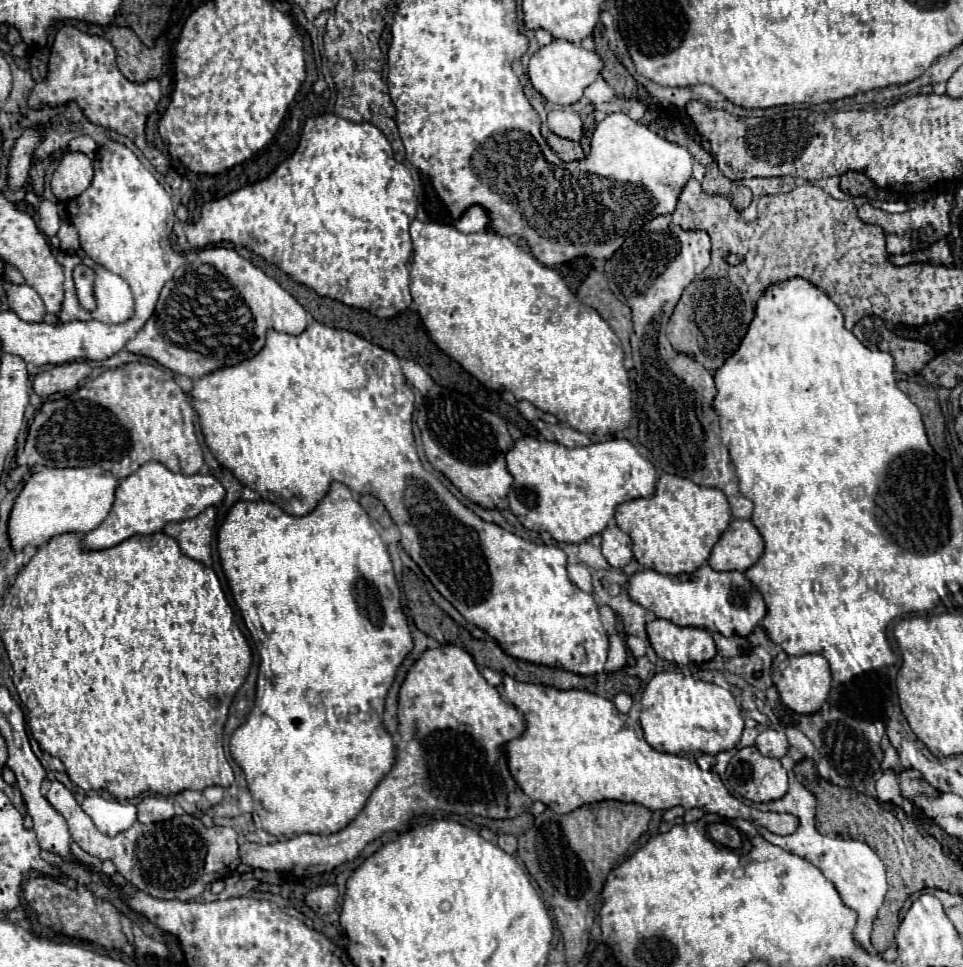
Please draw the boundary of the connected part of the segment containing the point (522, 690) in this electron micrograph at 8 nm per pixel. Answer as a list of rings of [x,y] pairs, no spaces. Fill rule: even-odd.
[[[504,676],[504,690],[506,690],[506,686],[508,686],[508,700],[524,712],[524,718],[528,722],[526,732],[520,738],[510,740],[504,746],[510,772],[526,796],[546,804],[556,814],[568,814],[580,806],[602,802],[602,800],[620,800],[626,804],[630,804],[630,802],[642,804],[652,812],[668,810],[668,808],[674,808],[680,804],[686,810],[702,808],[704,812],[712,812],[722,818],[750,820],[754,826],[758,826],[758,828],[762,826],[780,836],[794,834],[800,824],[800,820],[794,814],[762,812],[758,808],[752,808],[752,806],[736,800],[726,790],[724,782],[720,780],[720,776],[716,772],[700,770],[694,760],[656,752],[644,740],[640,724],[630,720],[630,716],[622,714],[620,710],[616,710],[616,706],[606,698],[600,698],[586,690],[558,690],[558,688],[550,688],[550,686],[526,684],[526,682],[518,682],[510,676]]]

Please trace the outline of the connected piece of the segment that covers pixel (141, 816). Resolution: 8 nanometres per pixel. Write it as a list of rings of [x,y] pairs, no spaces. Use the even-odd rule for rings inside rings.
[[[146,796],[138,804],[138,822],[160,822],[174,816],[174,804],[164,796]]]

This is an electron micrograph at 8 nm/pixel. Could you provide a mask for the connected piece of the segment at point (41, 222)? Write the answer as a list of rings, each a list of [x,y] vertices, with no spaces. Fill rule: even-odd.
[[[41,201],[37,211],[37,224],[40,230],[46,234],[48,238],[56,236],[58,228],[60,228],[60,216],[58,216],[58,208],[51,201]]]

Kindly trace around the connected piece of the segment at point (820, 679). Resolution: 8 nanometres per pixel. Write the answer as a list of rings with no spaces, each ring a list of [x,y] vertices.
[[[780,652],[774,658],[772,664],[772,680],[776,690],[780,692],[782,702],[792,708],[798,714],[814,714],[822,708],[822,704],[828,700],[830,694],[830,666],[828,660],[820,654],[806,654],[806,656],[788,656],[786,652]]]

